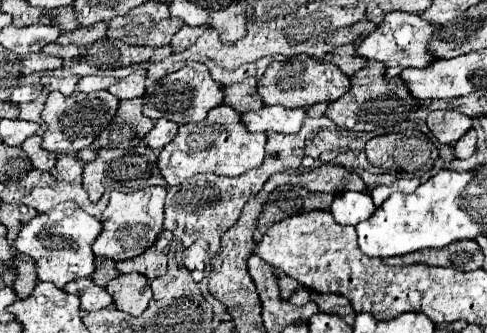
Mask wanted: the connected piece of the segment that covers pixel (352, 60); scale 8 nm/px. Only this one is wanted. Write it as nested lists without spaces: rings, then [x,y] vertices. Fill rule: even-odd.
[[[326,54],[326,56],[324,56],[324,62],[336,64],[336,66],[338,66],[344,74],[348,74],[348,76],[352,76],[354,72],[358,72],[360,68],[364,68],[364,66],[368,64],[368,60],[358,58],[356,54],[346,56],[346,58],[342,58],[342,56],[338,56],[338,54]]]

